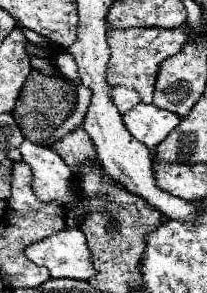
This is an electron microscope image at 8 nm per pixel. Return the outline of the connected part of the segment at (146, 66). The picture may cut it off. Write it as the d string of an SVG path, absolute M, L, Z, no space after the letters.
M185 24L177 28L157 28L155 26L155 28L131 28L123 32L115 32L109 28L107 42L109 42L111 58L108 63L107 82L111 86L133 88L139 92L143 102L151 102L153 86L155 86L155 78L157 78L161 62L183 50L183 46L189 40L187 32L189 28L185 28Z

